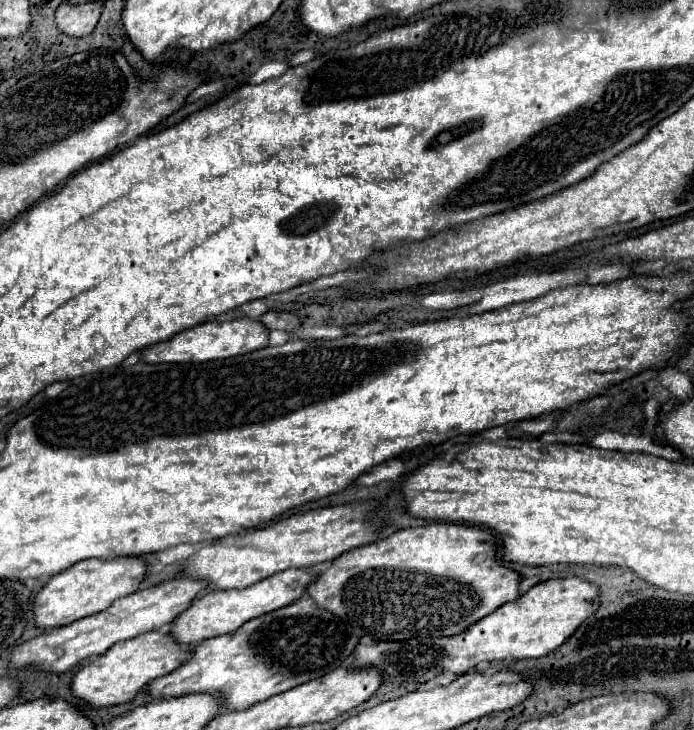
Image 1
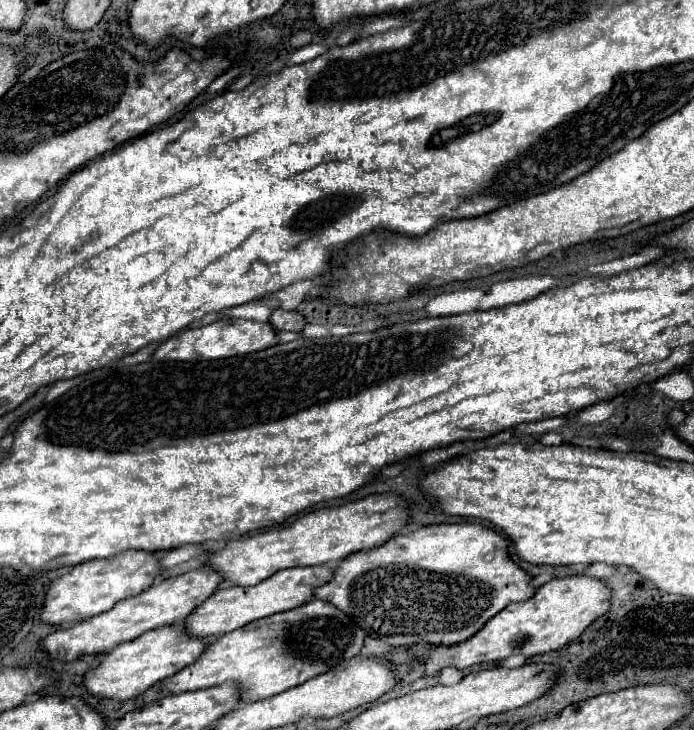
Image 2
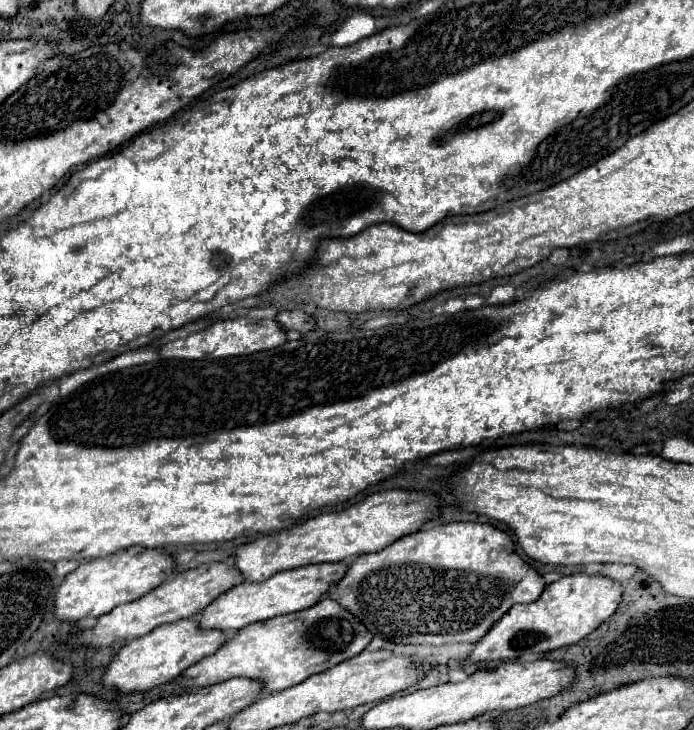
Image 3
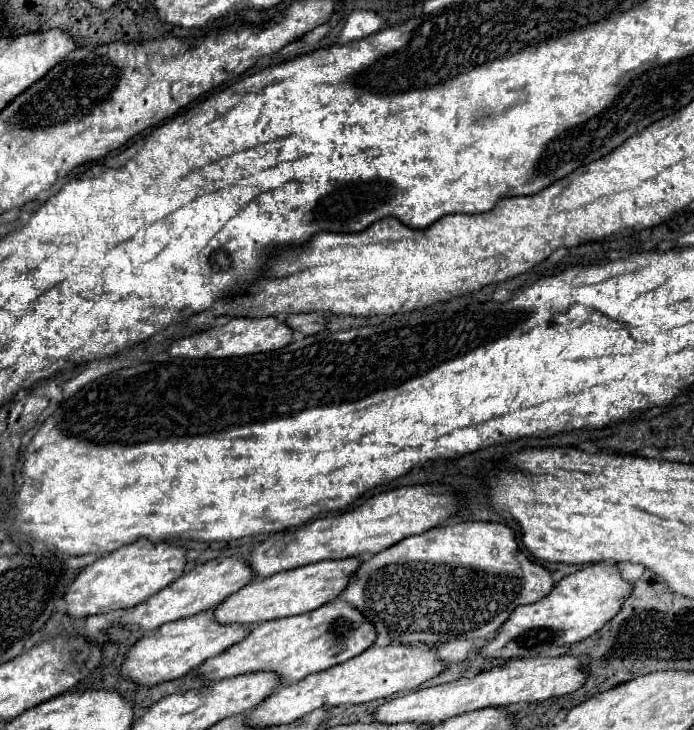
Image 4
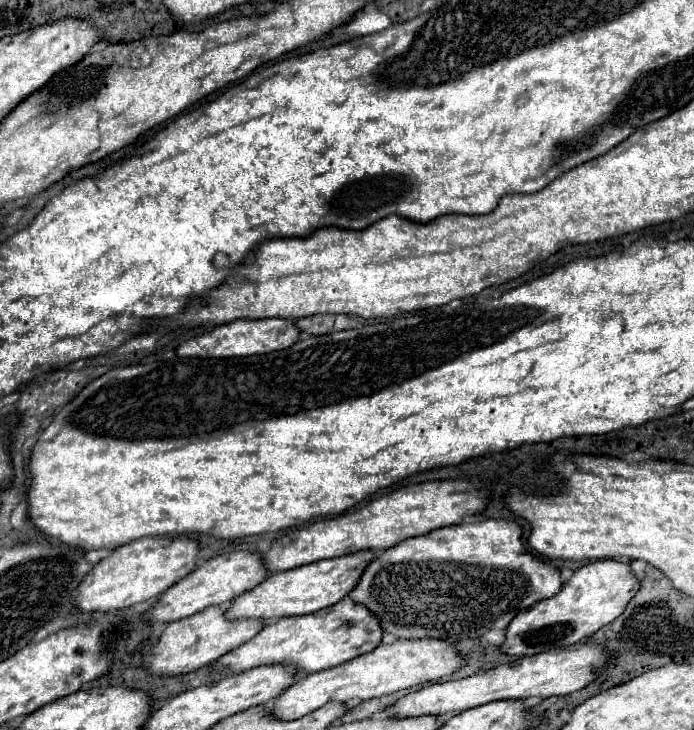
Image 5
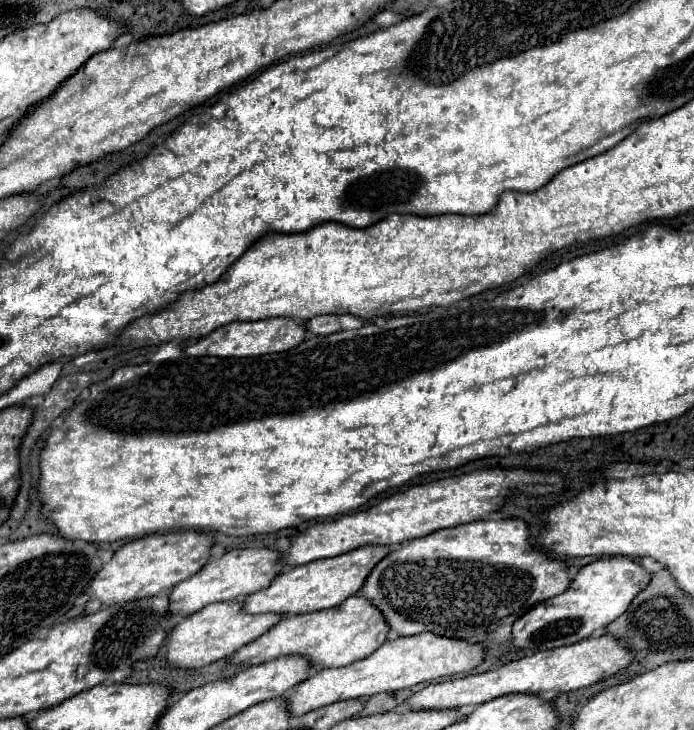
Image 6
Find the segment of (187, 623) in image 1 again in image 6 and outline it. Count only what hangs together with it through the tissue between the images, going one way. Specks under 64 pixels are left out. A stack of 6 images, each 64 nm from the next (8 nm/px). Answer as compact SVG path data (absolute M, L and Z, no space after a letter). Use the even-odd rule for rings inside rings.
M366 546L366 548L356 548L352 552L346 552L344 556L334 556L334 558L324 558L324 560L314 560L310 564L290 568L286 572L280 572L268 588L258 590L242 602L242 610L246 614L306 614L306 612L316 612L324 608L338 606L344 602L348 596L354 596L360 586L364 584L364 578L368 576L368 570L380 562L380 558L388 554L388 548L382 546Z

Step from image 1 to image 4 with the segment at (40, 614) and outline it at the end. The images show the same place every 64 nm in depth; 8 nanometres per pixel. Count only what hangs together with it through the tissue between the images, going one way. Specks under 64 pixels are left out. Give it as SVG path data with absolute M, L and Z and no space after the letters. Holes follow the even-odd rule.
M142 538L140 542L114 550L112 554L102 556L94 564L82 568L64 594L66 614L84 618L92 614L106 614L120 608L132 608L144 602L152 592L158 592L172 580L176 580L184 572L184 566L186 566L184 548L166 542L154 544Z

